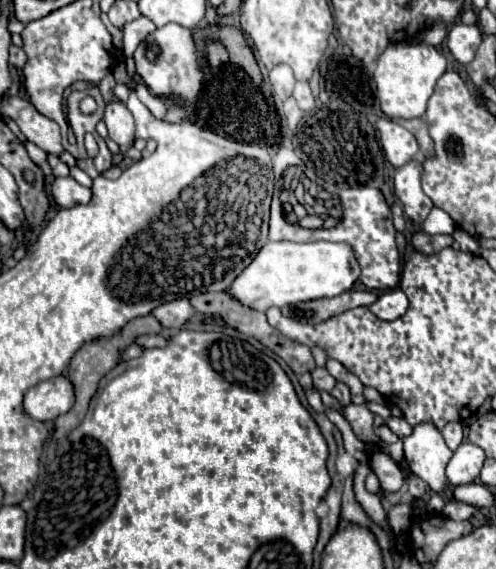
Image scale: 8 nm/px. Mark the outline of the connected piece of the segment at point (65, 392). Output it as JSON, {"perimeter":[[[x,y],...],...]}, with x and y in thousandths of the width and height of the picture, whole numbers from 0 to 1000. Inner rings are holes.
{"perimeter":[[[109,663],[105,670],[85,670],[69,677],[48,694],[48,726],[73,740],[109,740],[145,719],[149,691],[145,673],[133,663]]]}

